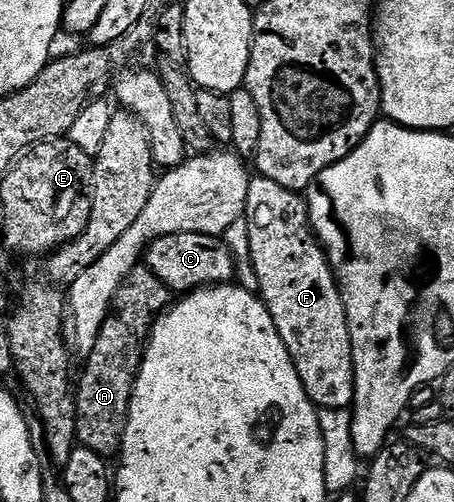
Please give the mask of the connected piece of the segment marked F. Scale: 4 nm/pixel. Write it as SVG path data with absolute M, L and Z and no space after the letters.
M252 177L245 211L249 260L255 265L258 293L295 361L311 401L322 409L347 410L356 399L347 313L336 271L327 263L311 231L303 197L268 178Z

